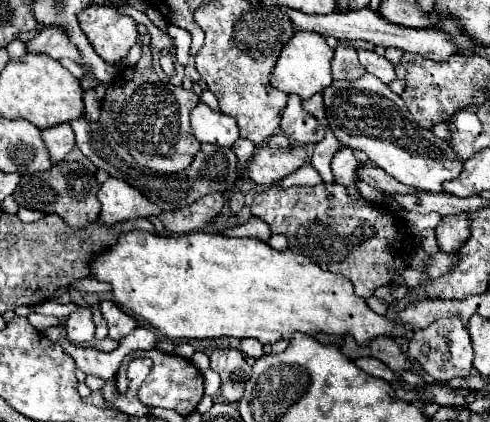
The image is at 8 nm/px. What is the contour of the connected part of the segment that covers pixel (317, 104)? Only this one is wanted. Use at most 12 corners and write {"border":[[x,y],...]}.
{"border":[[322,93],[306,99],[302,105],[322,125],[328,125],[324,115]]}

